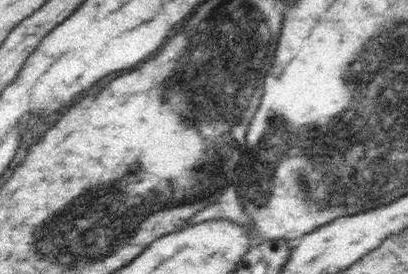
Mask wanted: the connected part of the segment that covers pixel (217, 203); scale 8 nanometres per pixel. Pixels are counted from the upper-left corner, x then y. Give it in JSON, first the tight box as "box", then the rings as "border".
{"box":[182,187,252,230],"border":[[[236,187],[222,189],[219,196],[215,197],[211,205],[207,205],[202,211],[195,213],[190,219],[182,223],[182,228],[199,224],[204,221],[229,220],[236,222],[247,230],[252,228],[252,219],[244,212],[240,197],[236,193]]]}

